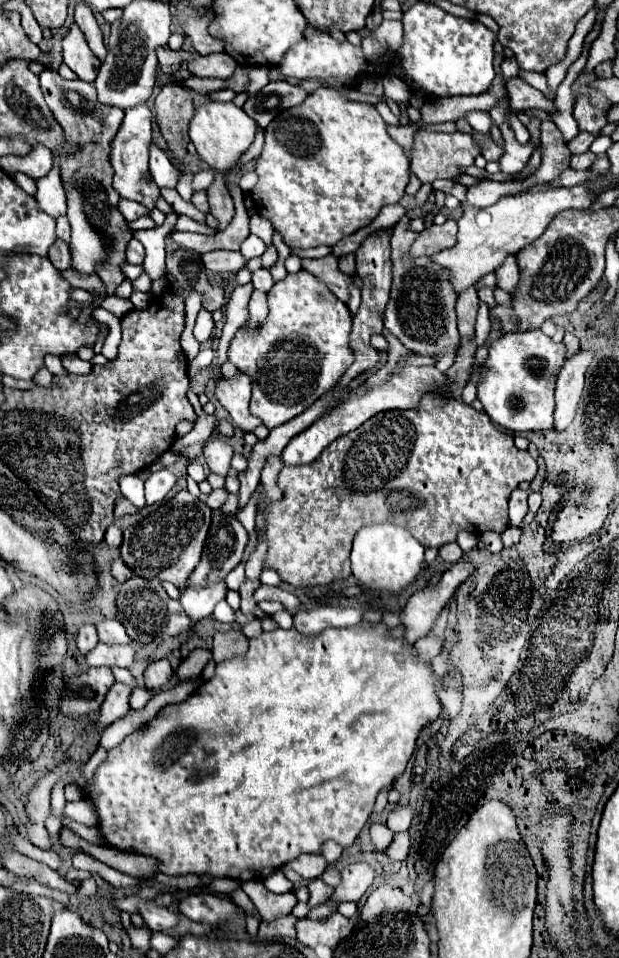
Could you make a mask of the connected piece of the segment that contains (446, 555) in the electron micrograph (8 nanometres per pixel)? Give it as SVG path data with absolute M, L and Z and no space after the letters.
M447 543L443 547L439 547L439 555L443 557L443 561L449 561L449 563L457 563L463 555L461 547L457 543Z

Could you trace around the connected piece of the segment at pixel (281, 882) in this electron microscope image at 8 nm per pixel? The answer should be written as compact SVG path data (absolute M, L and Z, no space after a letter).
M275 871L269 877L263 879L263 885L271 891L271 893L287 893L293 889L293 883L281 873L281 871Z

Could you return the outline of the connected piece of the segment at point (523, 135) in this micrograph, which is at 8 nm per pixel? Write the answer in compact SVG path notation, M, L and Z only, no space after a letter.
M514 113L507 115L509 123L513 131L515 131L515 137L521 144L526 144L530 139L530 133L526 126L516 117Z

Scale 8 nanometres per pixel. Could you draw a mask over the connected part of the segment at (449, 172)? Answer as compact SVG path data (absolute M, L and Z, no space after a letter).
M419 129L415 133L415 143L411 149L411 171L419 177L421 183L433 183L437 179L455 179L461 175L465 167L475 163L479 155L479 147L475 145L473 137L467 133L439 133L439 131L425 131Z

